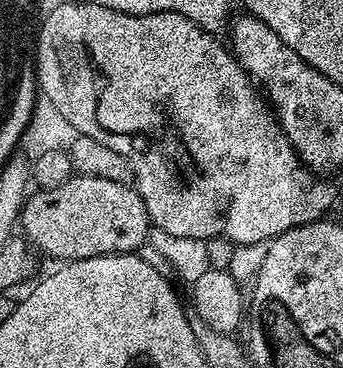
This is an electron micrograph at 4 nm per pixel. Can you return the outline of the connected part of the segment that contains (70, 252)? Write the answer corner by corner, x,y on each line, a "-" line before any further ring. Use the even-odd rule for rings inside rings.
76,173
58,188
37,190
29,194
20,213
19,226
22,231
24,227
23,238
41,256
49,255
52,259
60,259
56,261
71,261
139,252
148,242
150,220
146,213
146,205
135,186
118,181
106,181
106,177
90,177

